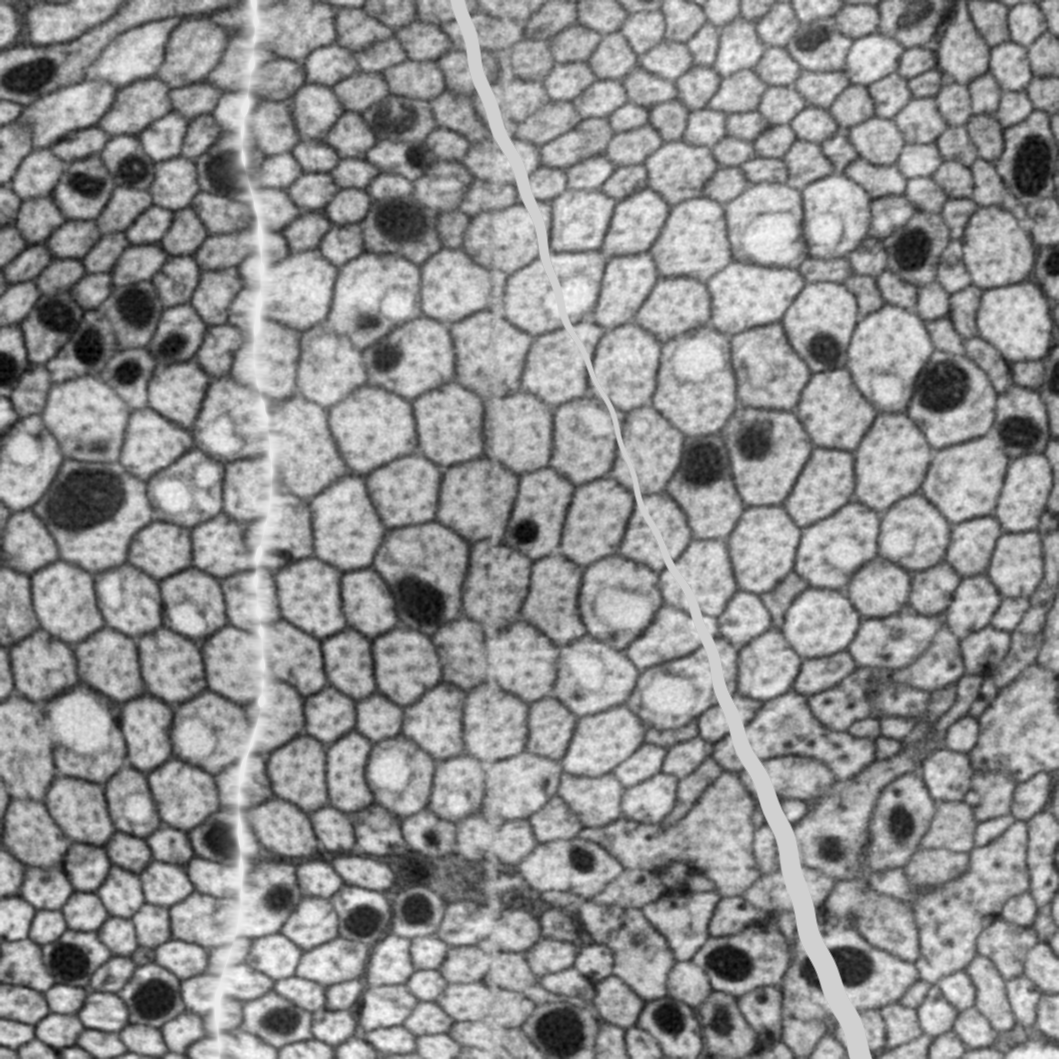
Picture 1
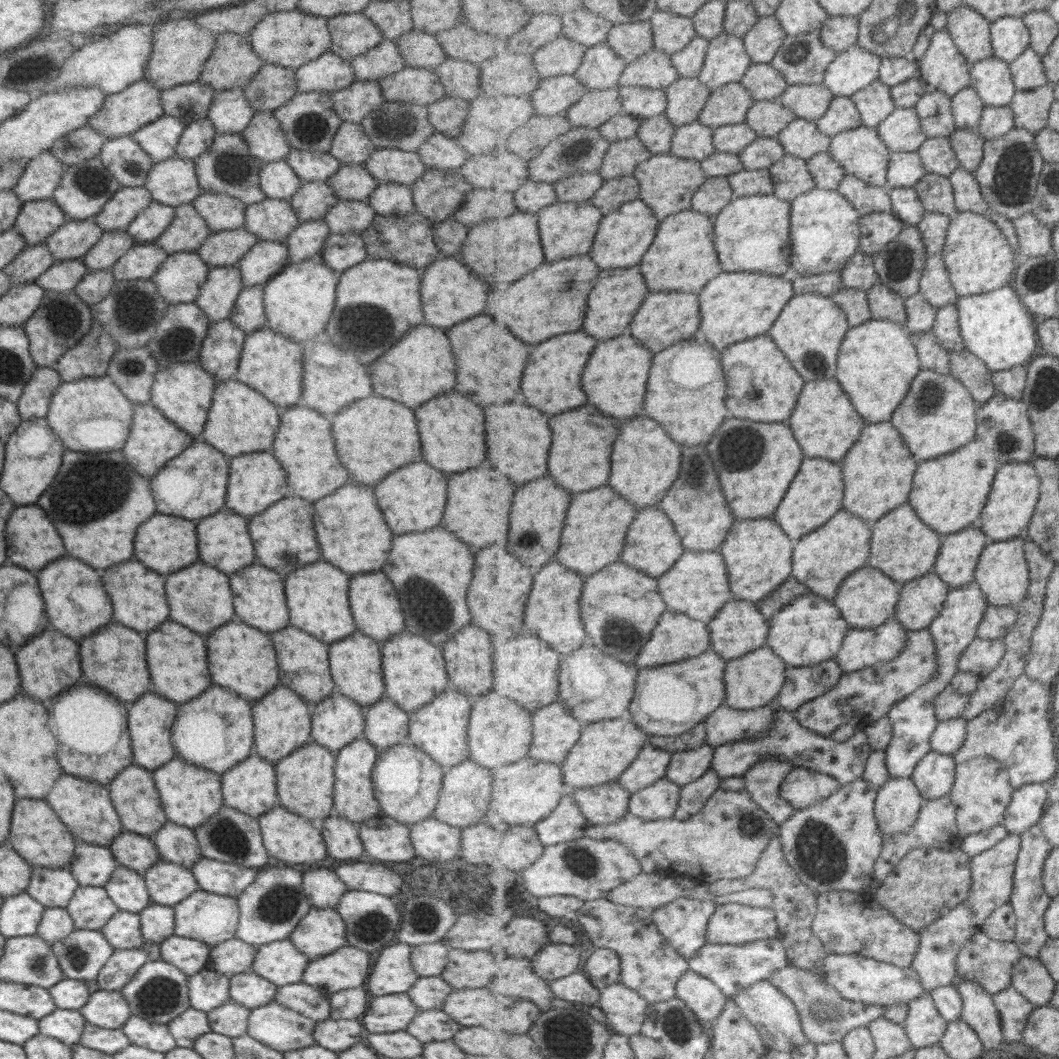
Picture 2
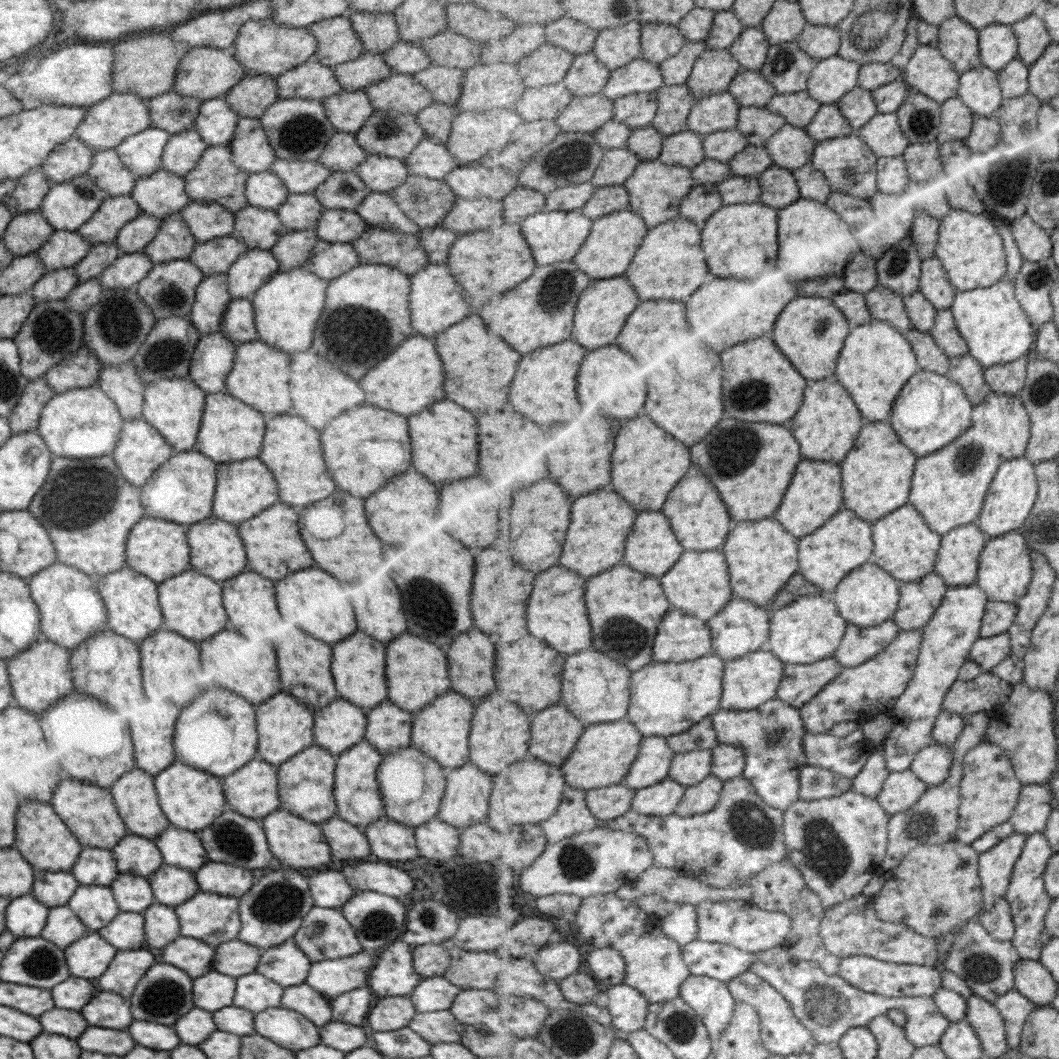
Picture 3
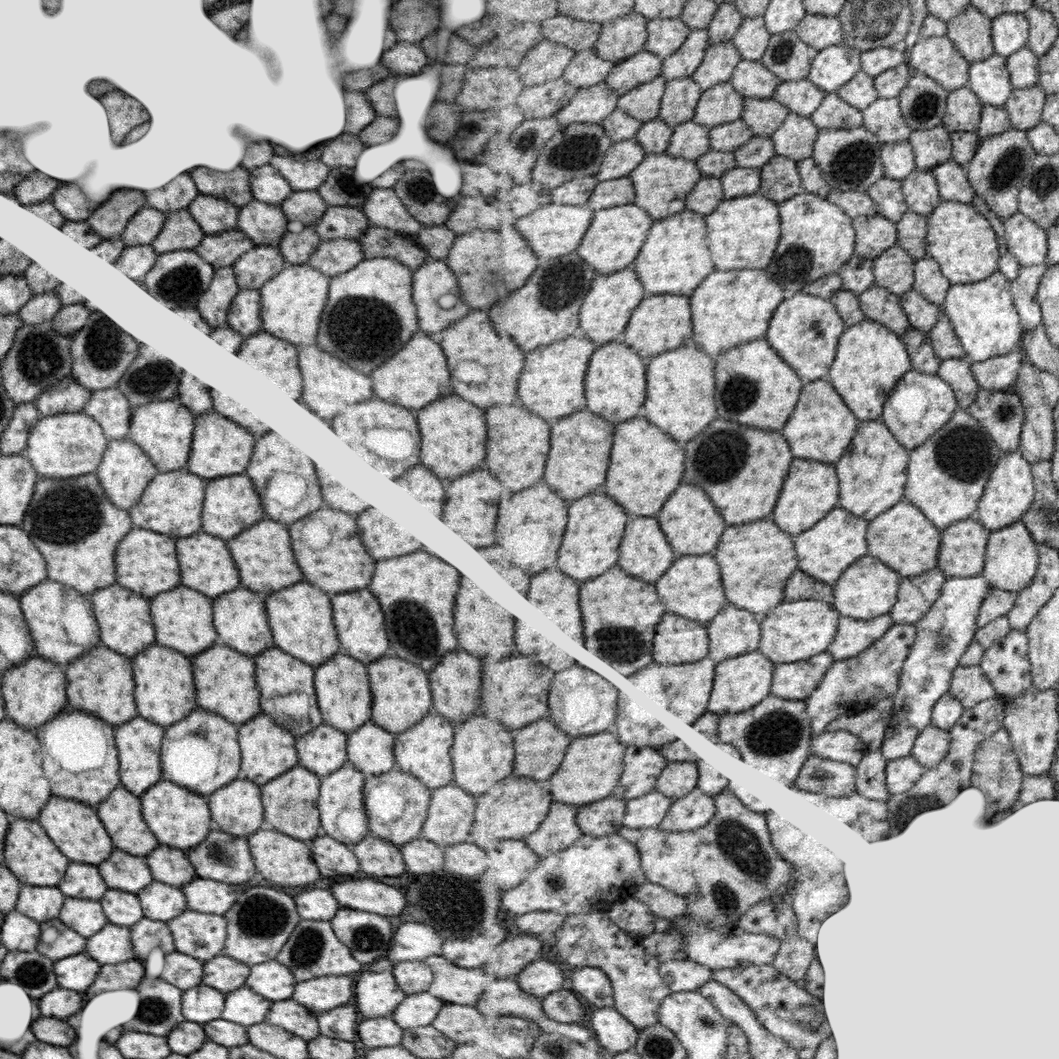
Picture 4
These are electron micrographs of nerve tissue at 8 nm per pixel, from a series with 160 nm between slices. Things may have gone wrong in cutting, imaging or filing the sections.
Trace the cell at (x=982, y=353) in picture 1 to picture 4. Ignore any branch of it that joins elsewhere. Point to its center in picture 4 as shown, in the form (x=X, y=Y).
(x=960, y=374)

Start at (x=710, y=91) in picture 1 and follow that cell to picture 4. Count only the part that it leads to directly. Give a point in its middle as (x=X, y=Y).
(x=682, y=96)

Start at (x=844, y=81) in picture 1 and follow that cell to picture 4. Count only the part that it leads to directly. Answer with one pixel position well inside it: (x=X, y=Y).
(x=804, y=97)

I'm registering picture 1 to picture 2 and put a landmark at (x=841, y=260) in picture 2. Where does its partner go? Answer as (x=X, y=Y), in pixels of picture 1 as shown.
(x=848, y=252)

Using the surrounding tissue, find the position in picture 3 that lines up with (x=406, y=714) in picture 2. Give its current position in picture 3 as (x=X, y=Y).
(x=411, y=711)

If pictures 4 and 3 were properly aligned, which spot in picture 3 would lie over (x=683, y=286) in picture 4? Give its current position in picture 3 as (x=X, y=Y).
(x=672, y=297)

